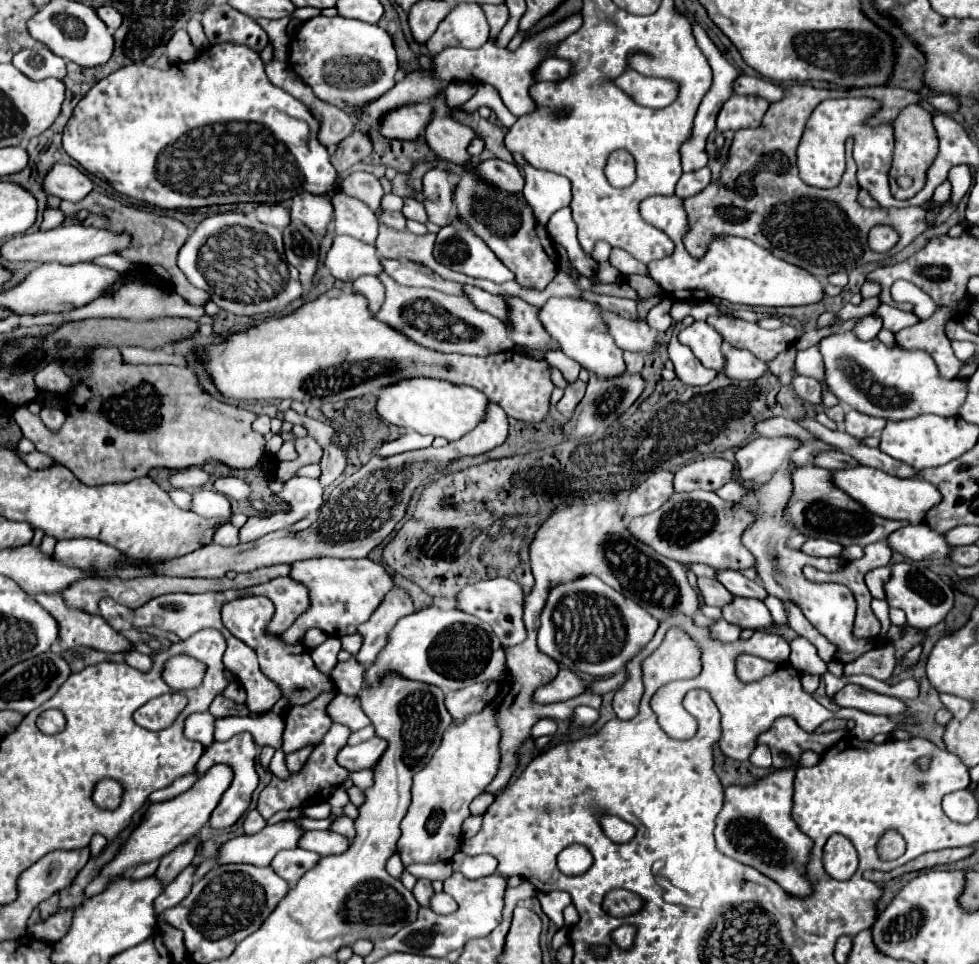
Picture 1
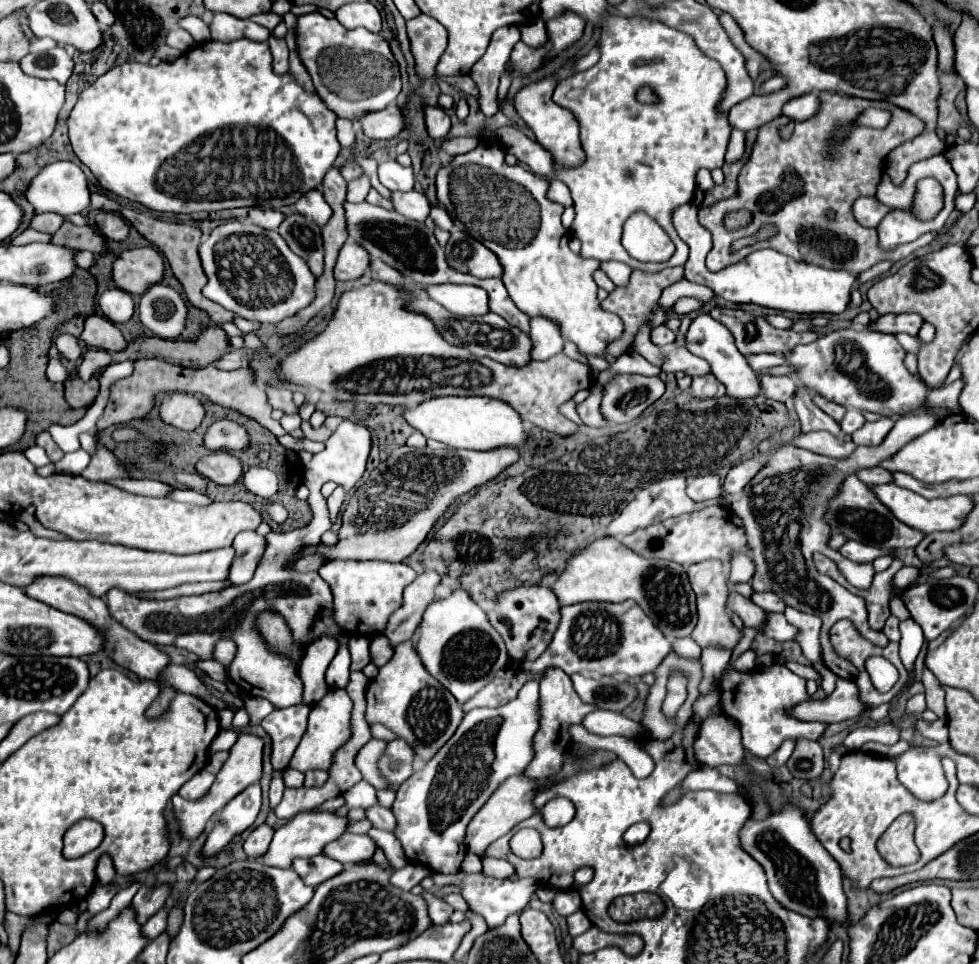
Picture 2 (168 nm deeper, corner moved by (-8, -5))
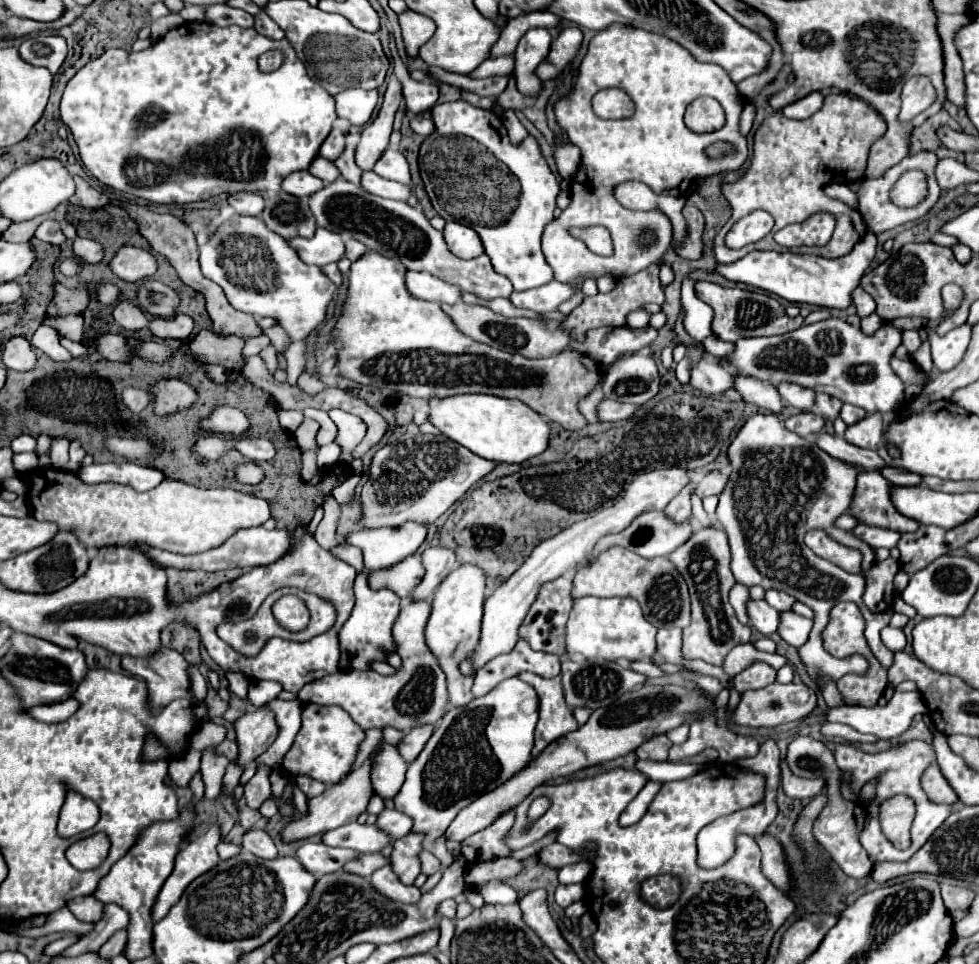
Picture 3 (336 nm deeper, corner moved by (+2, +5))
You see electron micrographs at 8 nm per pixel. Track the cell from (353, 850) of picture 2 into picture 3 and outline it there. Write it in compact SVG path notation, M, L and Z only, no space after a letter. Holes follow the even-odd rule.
M346 824L338 830L330 830L322 834L322 842L334 848L350 848L356 852L380 852L388 844L390 836L378 826L368 824Z

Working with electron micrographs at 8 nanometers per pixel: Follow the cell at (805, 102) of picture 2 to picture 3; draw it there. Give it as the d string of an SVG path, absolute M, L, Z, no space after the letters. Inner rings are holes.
M810 92L808 96L792 102L790 106L784 106L782 108L782 114L786 118L796 118L796 120L802 120L802 118L810 118L814 112L818 112L822 108L822 94L820 92Z

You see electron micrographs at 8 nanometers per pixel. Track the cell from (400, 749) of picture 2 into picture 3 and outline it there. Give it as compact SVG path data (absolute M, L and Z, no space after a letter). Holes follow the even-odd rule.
M420 726L420 728L412 728L402 736L396 748L398 748L398 754L404 758L404 762L410 764L412 760L416 760L416 756L422 752L424 744L432 736L432 730L434 730L432 726Z

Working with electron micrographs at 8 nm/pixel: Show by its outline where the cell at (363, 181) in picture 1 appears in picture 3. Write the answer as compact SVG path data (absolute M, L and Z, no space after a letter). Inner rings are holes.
M334 128L334 130L328 134L326 142L322 144L320 156L324 156L326 160L334 162L342 152L344 152L344 134L342 134L338 128Z

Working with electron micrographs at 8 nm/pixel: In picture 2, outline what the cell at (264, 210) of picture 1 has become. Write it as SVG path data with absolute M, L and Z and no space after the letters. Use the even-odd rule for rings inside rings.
M250 208L248 212L250 220L262 228L278 228L278 224L282 222L284 214L278 212L278 210L260 210L260 208Z

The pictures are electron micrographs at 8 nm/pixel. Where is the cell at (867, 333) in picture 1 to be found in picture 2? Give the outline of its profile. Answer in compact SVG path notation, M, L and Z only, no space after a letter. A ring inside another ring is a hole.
M898 334L896 338L898 338L898 342L902 344L902 348L904 348L906 352L918 354L918 350L920 350L920 346L922 346L922 340L918 340L918 338L914 338L914 336L908 336L908 334Z

